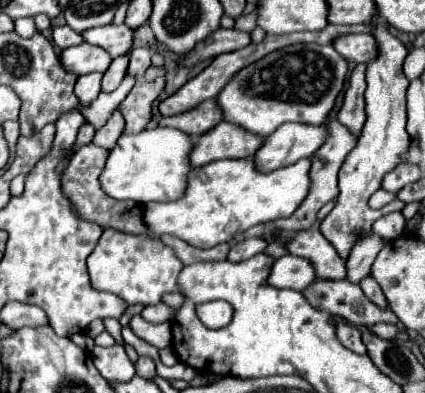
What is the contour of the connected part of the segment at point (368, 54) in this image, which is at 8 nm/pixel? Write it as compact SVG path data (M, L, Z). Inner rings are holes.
M342 34L334 38L332 46L346 60L352 60L356 64L366 64L376 56L376 40L370 34Z

